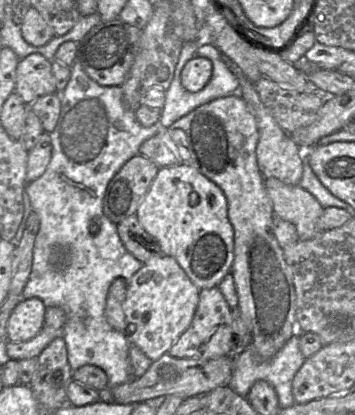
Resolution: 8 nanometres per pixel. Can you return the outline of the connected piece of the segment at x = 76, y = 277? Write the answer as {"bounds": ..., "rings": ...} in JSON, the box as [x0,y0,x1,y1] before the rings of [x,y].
{"bounds":[21,60,162,389],"rings":[[[76,60],[70,68],[71,76],[67,86],[62,92],[56,92],[61,94],[61,110],[56,127],[50,133],[52,140],[51,160],[44,174],[33,182],[27,183],[24,190],[25,193],[29,196],[32,211],[36,212],[39,216],[39,231],[36,235],[33,247],[33,264],[31,274],[22,292],[21,298],[23,300],[34,297],[40,298],[46,307],[60,307],[65,311],[66,322],[62,329],[62,336],[66,343],[67,357],[71,370],[75,371],[84,365],[95,365],[106,373],[108,377],[107,387],[111,389],[116,385],[131,381],[135,378],[132,376],[132,366],[129,357],[129,342],[122,332],[113,329],[109,325],[105,317],[105,304],[108,289],[113,280],[118,277],[124,278],[128,283],[131,277],[142,267],[143,263],[126,250],[119,238],[117,224],[113,223],[107,216],[104,215],[103,198],[111,179],[129,159],[139,154],[139,148],[141,144],[147,139],[156,135],[162,129],[162,127],[159,125],[159,123],[150,127],[142,126],[136,119],[135,111],[131,111],[124,106],[121,86],[102,86],[98,84],[87,75],[82,65]]]}

